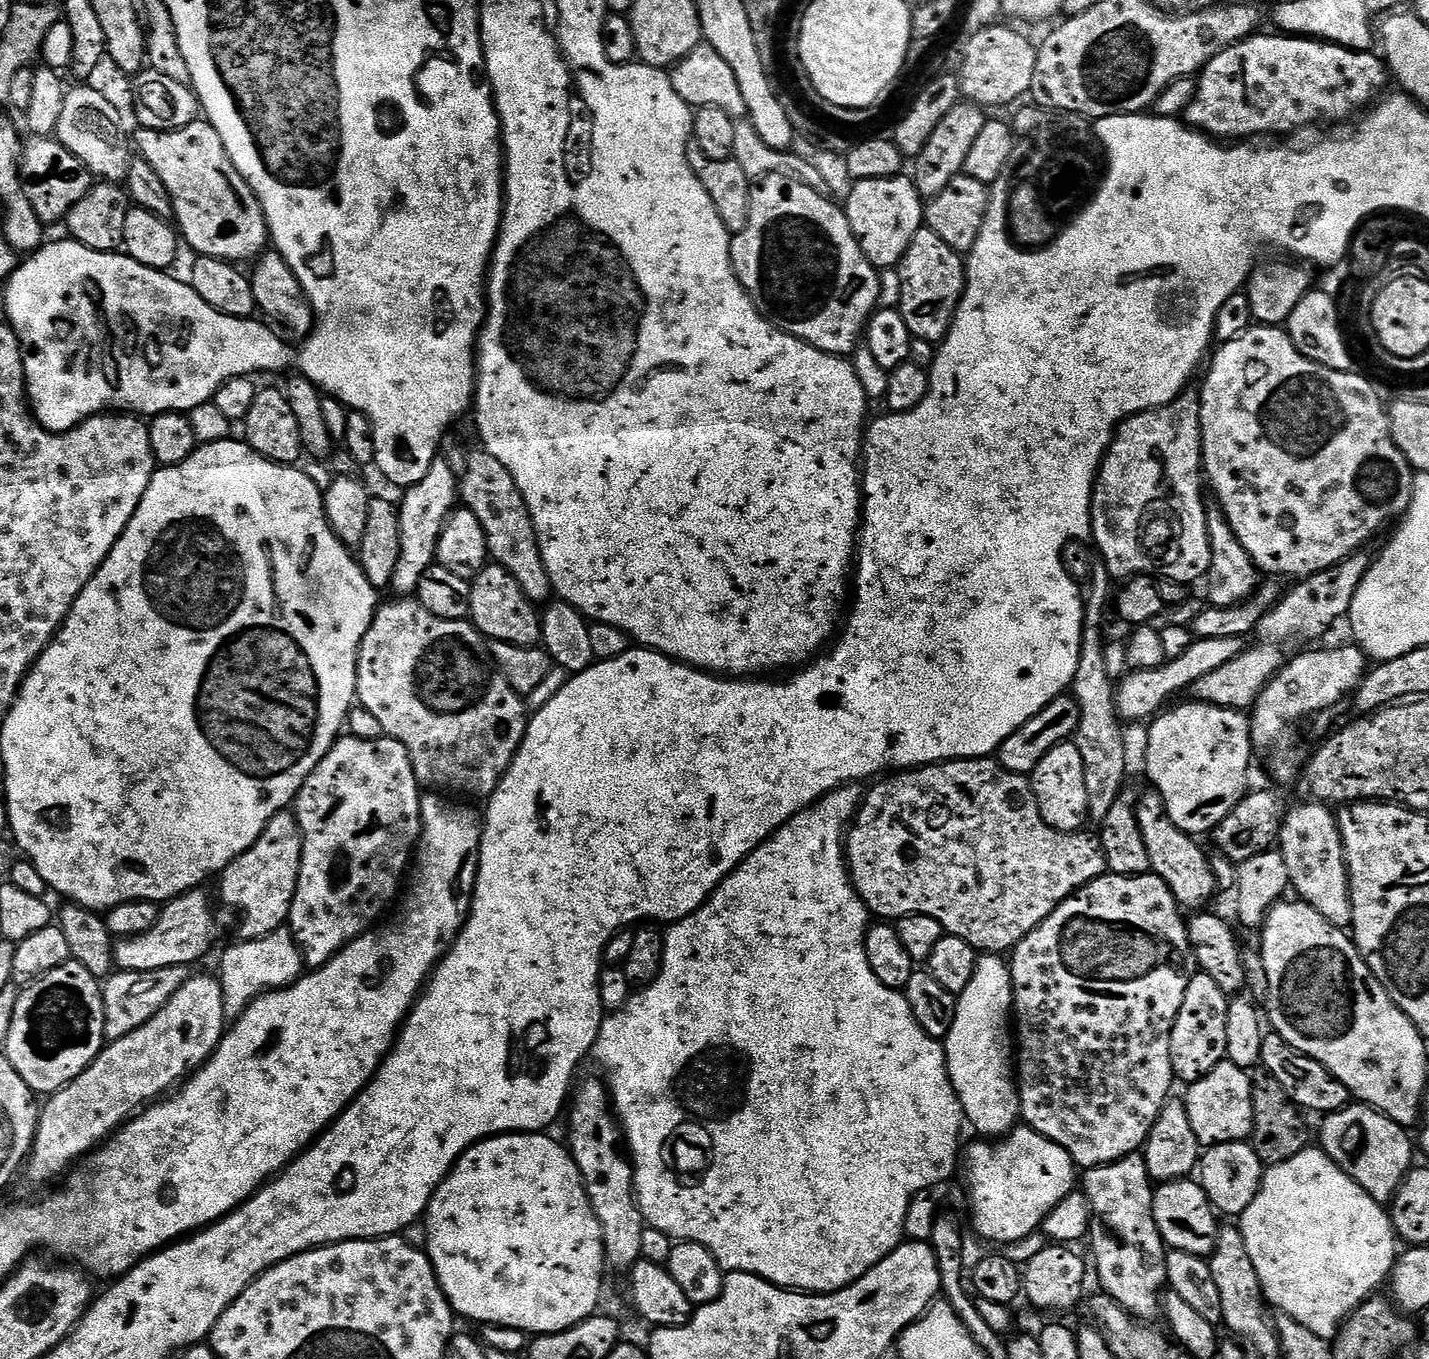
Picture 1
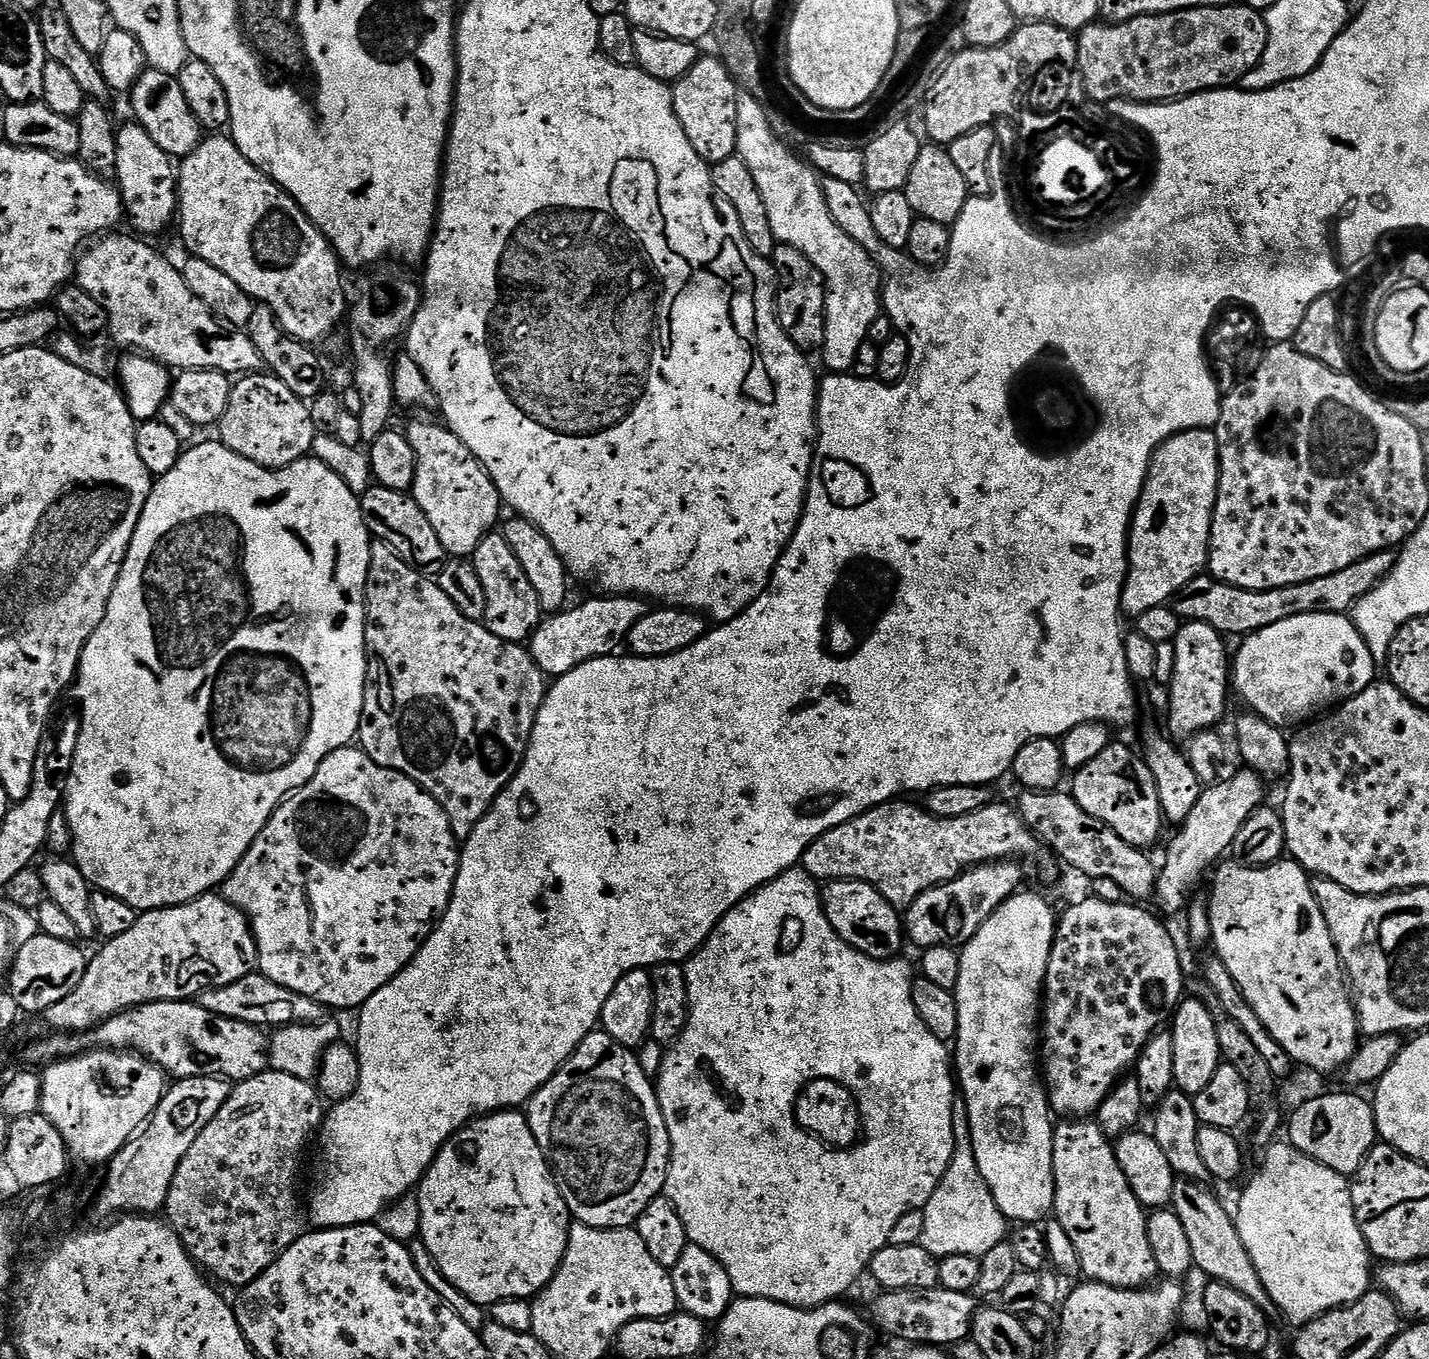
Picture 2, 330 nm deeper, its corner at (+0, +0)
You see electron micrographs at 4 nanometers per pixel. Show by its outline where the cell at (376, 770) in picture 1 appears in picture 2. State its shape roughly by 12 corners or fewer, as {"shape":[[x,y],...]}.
{"shape":[[330,753],[224,881],[259,971],[359,1010],[448,908],[439,802]]}

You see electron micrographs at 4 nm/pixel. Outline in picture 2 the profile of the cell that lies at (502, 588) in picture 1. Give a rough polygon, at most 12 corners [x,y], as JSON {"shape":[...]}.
{"shape":[[493,530],[470,559],[486,590],[483,623],[508,644],[531,640],[538,594]]}

